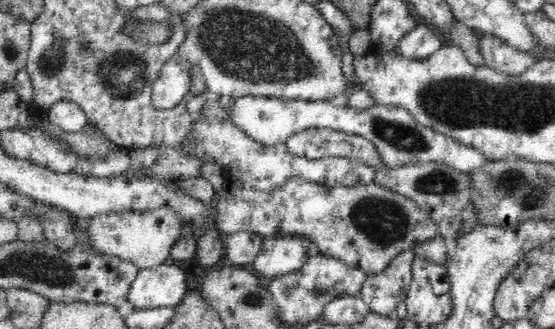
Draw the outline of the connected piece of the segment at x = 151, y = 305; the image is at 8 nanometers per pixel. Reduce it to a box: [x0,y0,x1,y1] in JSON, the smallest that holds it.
[127,264,188,313]

